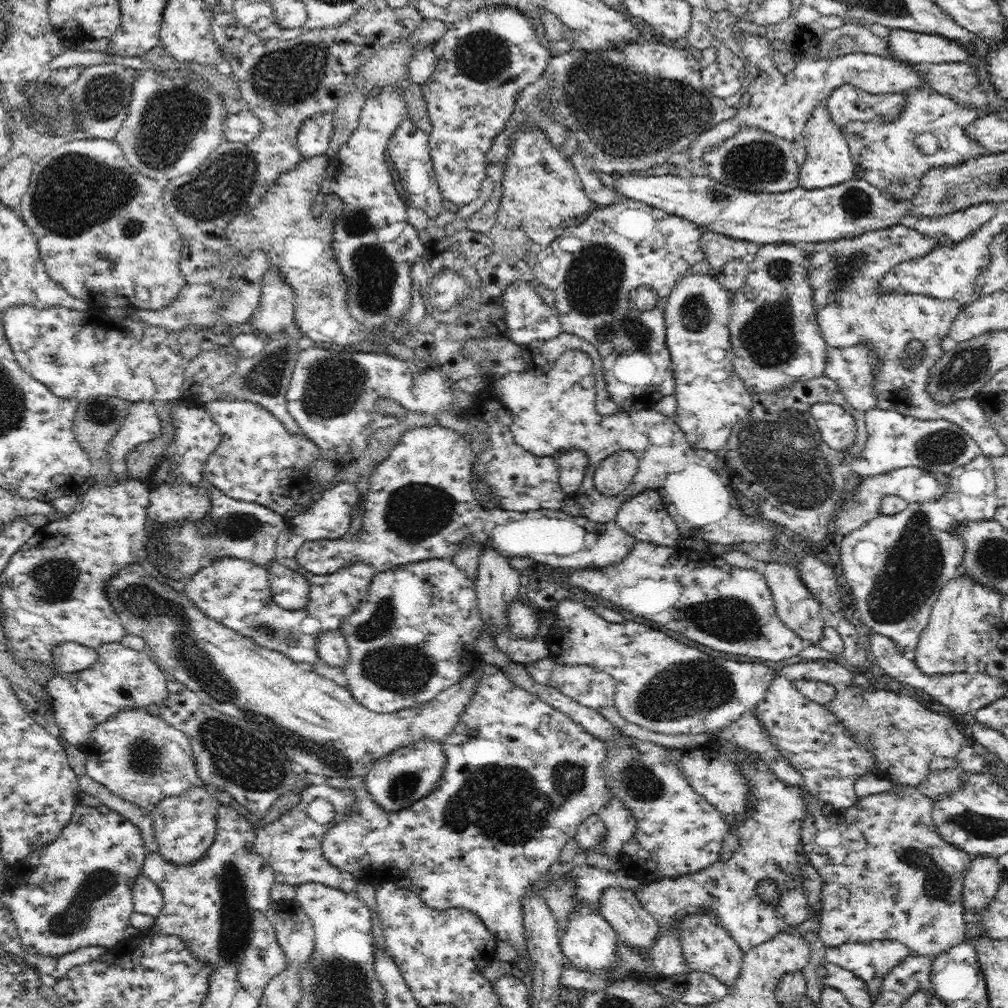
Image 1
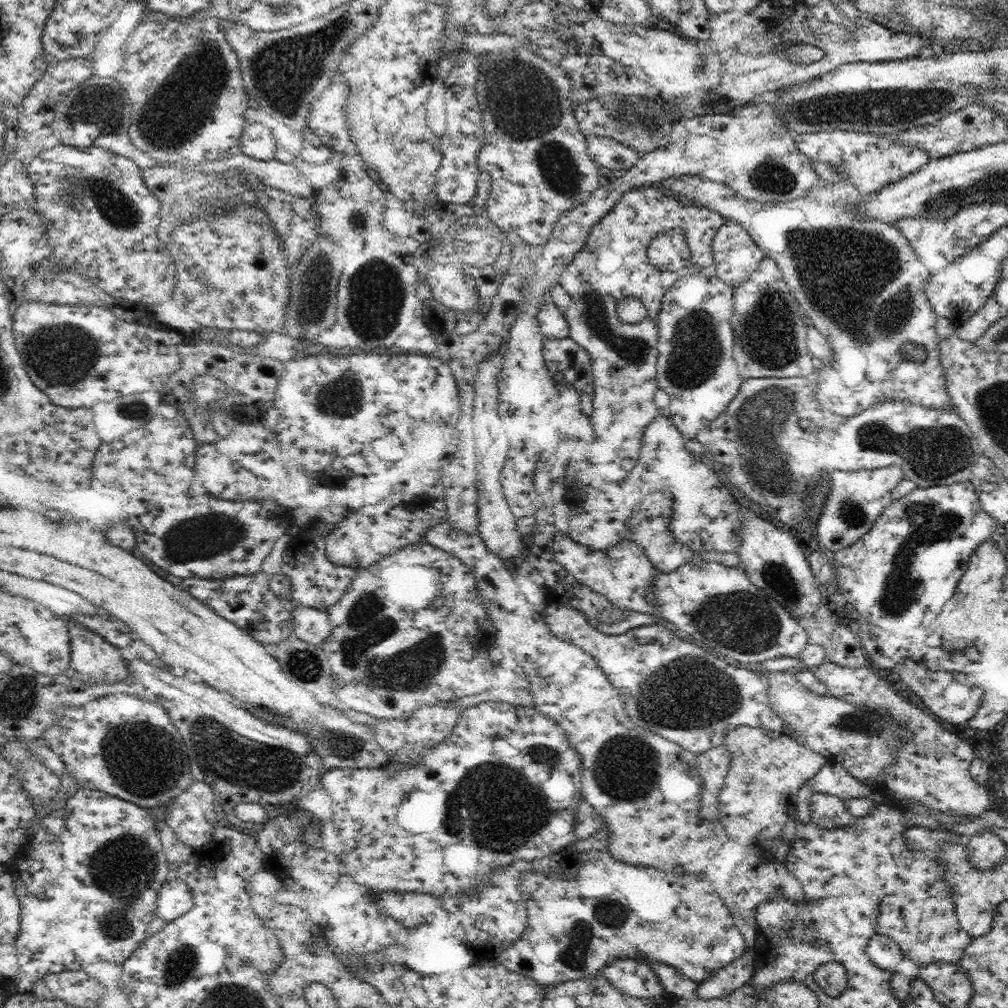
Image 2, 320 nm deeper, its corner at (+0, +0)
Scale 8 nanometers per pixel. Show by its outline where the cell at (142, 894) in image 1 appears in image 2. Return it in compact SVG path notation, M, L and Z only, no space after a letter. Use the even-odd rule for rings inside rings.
M171 874L156 896L155 916L158 924L180 918L192 907L192 891L182 879Z

